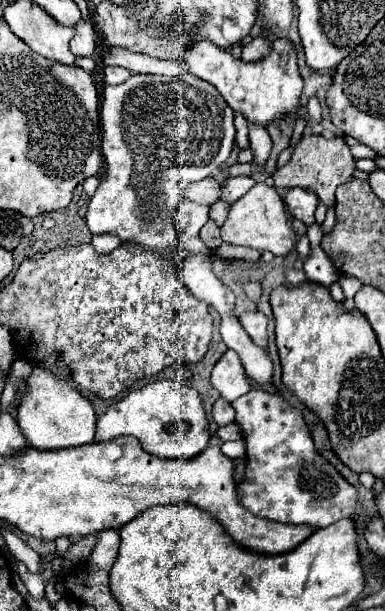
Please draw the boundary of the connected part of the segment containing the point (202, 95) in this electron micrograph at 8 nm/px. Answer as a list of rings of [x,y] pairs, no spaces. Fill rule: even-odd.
[[[133,74],[123,84],[107,86],[101,102],[101,152],[107,164],[107,174],[87,206],[85,218],[91,234],[117,234],[123,242],[143,244],[165,258],[169,258],[175,250],[181,250],[171,218],[173,208],[185,196],[185,188],[191,182],[211,176],[229,158],[235,142],[233,116],[235,112],[229,108],[229,104],[225,104],[223,96],[213,88],[213,84],[193,74],[177,78]]]

